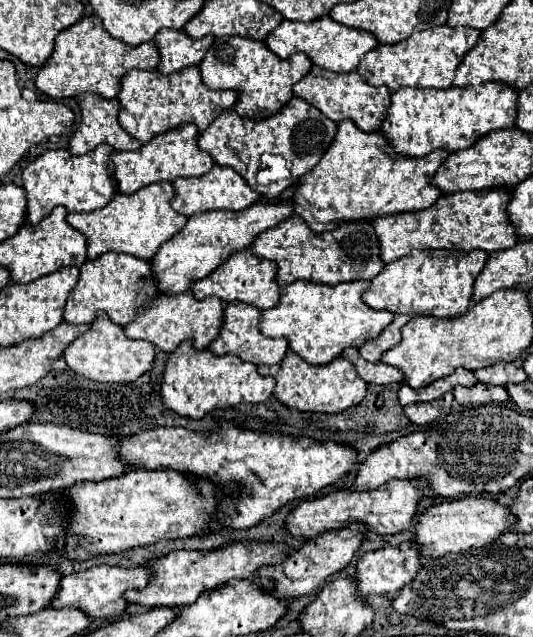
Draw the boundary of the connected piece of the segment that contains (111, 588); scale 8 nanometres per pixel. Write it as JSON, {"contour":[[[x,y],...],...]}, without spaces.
{"contour":[[[137,564],[131,568],[123,568],[123,566],[93,566],[89,570],[83,572],[73,572],[69,576],[61,578],[59,584],[59,592],[53,598],[51,606],[53,608],[65,608],[65,606],[73,606],[83,610],[87,616],[97,616],[97,618],[119,618],[127,614],[127,606],[129,602],[125,600],[125,592],[127,590],[143,590],[149,582],[149,578],[153,576],[153,570],[145,564]]]}

